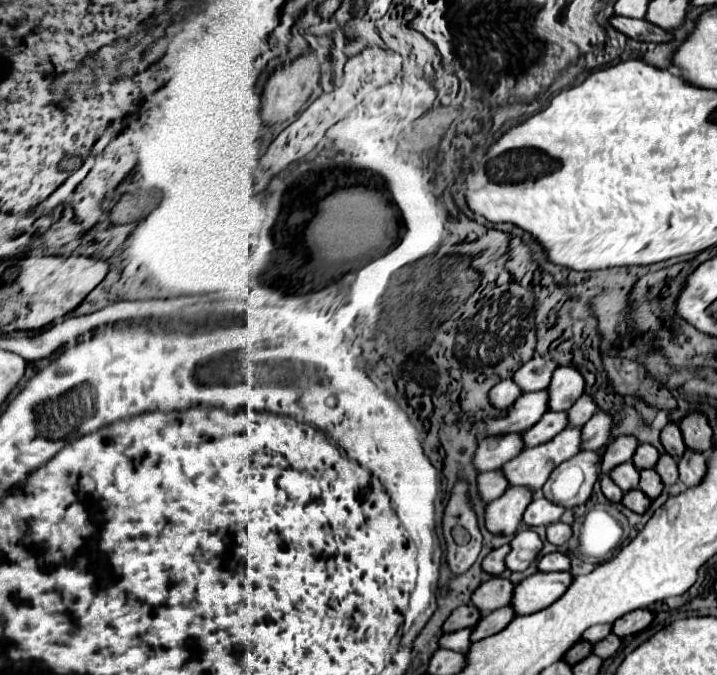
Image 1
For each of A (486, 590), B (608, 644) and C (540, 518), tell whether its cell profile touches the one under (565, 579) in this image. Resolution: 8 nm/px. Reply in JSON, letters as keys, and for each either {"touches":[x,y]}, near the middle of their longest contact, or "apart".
{"A":{"touches":[512,594]},"B":"apart","C":"apart"}

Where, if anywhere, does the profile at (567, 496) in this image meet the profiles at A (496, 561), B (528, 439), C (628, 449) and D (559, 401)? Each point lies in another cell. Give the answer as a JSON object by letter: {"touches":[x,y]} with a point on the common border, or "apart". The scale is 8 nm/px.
{"A":"apart","B":"apart","C":{"touches":[600,465]},"D":"apart"}

